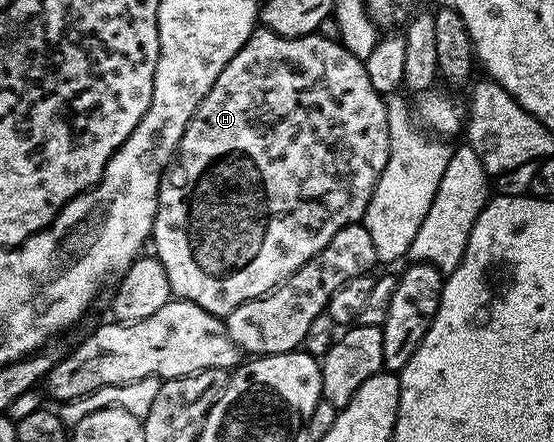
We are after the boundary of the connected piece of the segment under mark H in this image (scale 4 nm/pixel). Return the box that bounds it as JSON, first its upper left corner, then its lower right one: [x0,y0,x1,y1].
[151,27,389,319]

